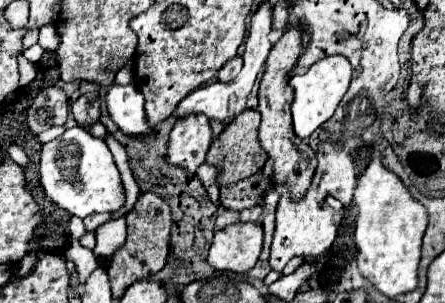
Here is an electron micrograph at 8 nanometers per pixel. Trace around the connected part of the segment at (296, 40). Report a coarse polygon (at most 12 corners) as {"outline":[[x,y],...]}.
{"outline":[[286,28],[260,82],[260,144],[294,200],[318,164],[292,128],[290,70],[302,30]]}

